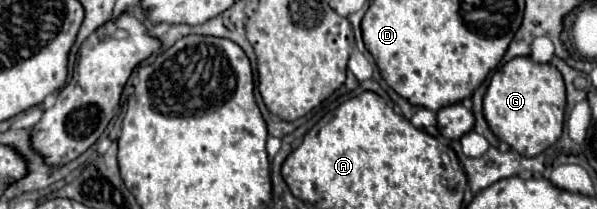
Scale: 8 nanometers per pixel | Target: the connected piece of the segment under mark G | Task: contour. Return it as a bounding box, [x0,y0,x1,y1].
[483,56,565,156]

